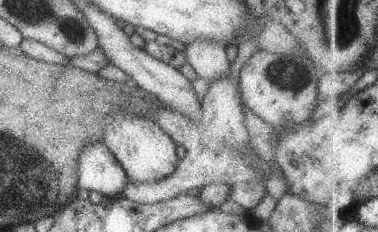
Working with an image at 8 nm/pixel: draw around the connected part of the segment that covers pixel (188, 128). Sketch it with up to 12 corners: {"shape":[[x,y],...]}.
{"shape":[[208,81],[192,118],[152,120],[186,153],[172,175],[126,183],[154,204],[210,183],[262,182],[248,163],[238,81]]}

